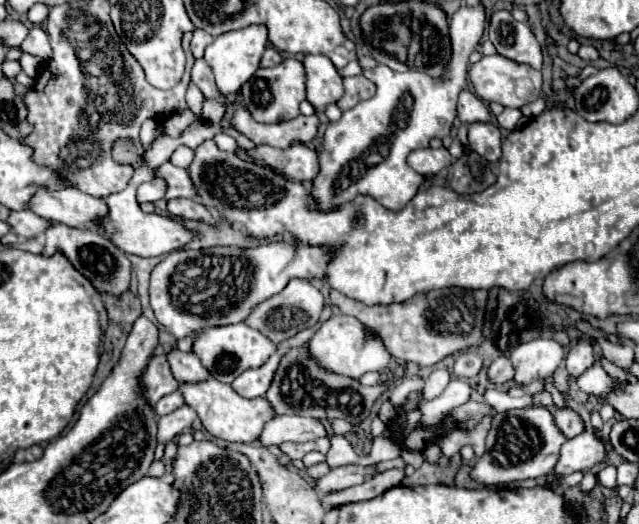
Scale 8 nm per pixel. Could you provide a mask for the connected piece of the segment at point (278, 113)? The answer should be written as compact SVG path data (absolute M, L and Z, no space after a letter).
M294 58L282 60L282 64L278 64L274 68L258 68L254 72L254 76L240 90L242 98L244 98L244 106L250 110L252 118L262 124L292 120L300 114L298 104L306 98L304 80L306 80L306 72L302 68L302 62L298 62Z

